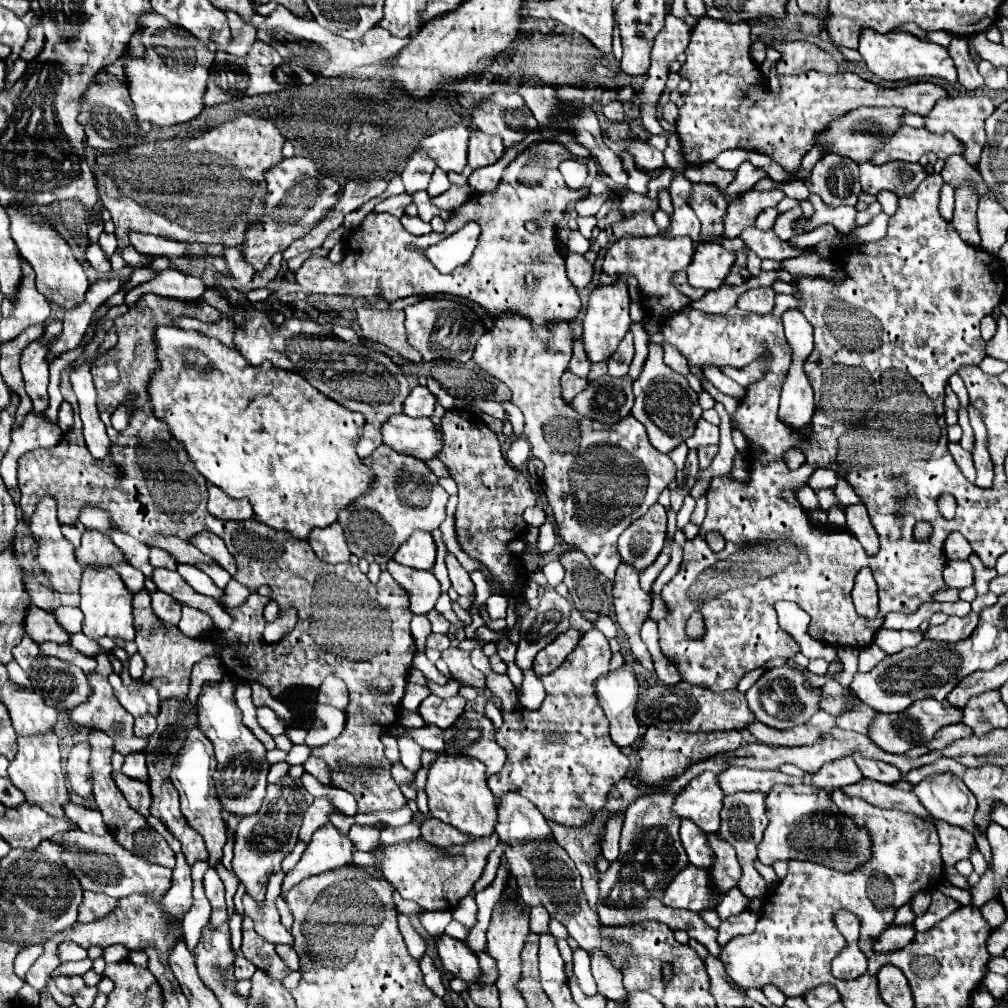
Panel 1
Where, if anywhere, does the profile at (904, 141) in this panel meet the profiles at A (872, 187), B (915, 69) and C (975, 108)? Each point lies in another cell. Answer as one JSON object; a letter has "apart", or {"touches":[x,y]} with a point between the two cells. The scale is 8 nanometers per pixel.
{"A":{"touches":[879,164]},"B":"apart","C":{"touches":[952,135]}}

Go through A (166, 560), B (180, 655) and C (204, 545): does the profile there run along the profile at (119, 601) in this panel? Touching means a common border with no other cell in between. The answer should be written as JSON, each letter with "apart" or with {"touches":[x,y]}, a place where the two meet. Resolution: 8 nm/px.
{"A":"apart","B":{"touches":[133,624]},"C":"apart"}

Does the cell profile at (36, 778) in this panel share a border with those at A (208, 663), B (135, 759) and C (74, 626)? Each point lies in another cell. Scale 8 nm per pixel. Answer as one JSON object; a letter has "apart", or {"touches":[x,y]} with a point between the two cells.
{"A":"apart","B":"apart","C":"apart"}

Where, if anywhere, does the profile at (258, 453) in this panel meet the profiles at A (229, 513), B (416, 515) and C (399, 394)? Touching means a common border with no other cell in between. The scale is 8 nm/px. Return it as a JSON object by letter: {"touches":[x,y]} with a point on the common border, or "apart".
{"A":{"touches":[234,497]},"B":{"touches":[364,492]},"C":{"touches":[316,389]}}

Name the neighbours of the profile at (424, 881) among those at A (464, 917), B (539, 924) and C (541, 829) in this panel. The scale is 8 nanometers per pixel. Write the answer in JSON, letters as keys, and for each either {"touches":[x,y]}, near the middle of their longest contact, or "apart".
{"A":{"touches":[462,900]},"B":"apart","C":{"touches":[497,837]}}

